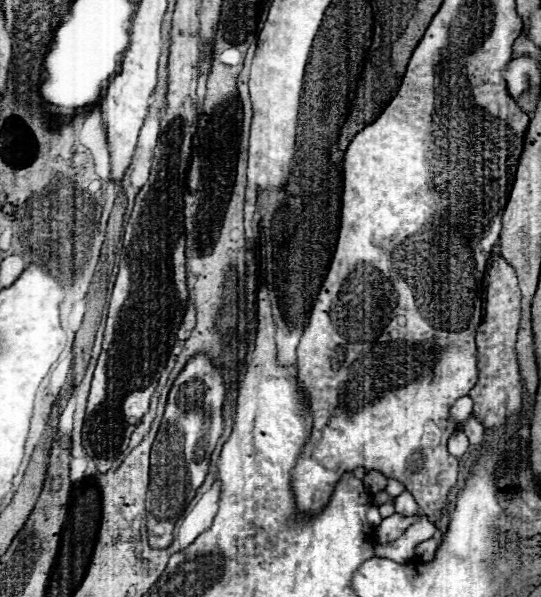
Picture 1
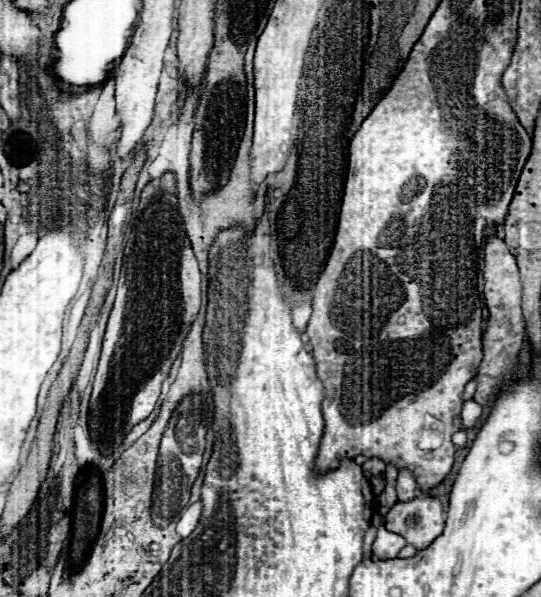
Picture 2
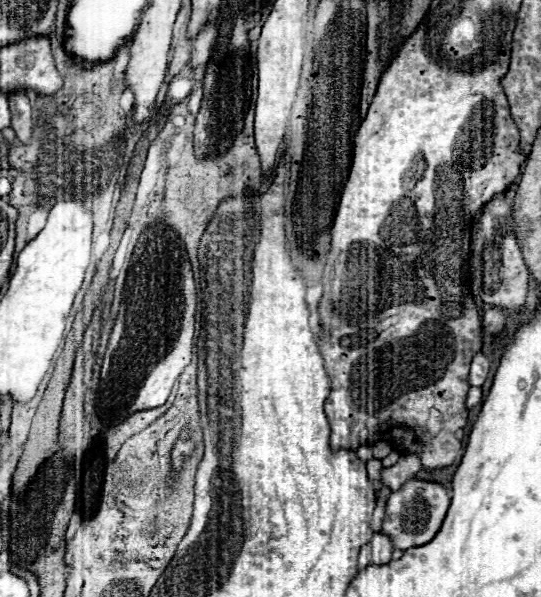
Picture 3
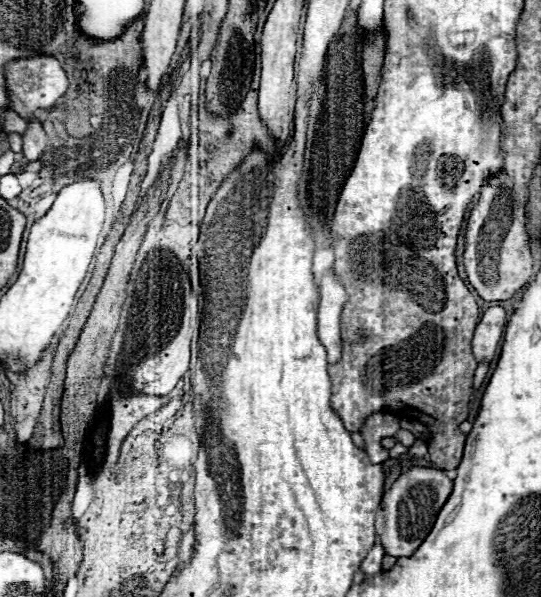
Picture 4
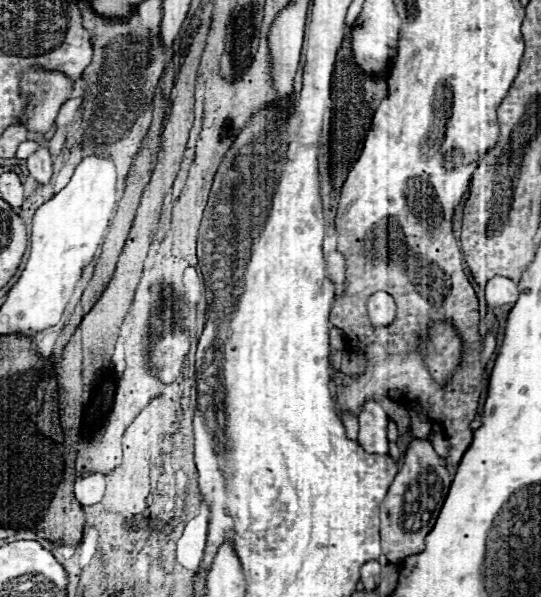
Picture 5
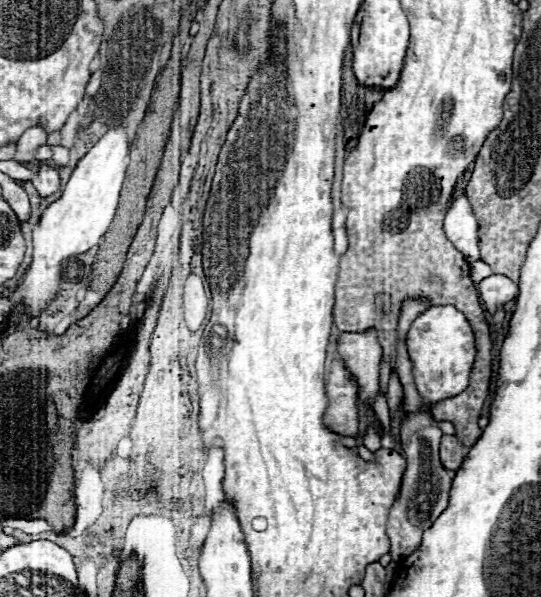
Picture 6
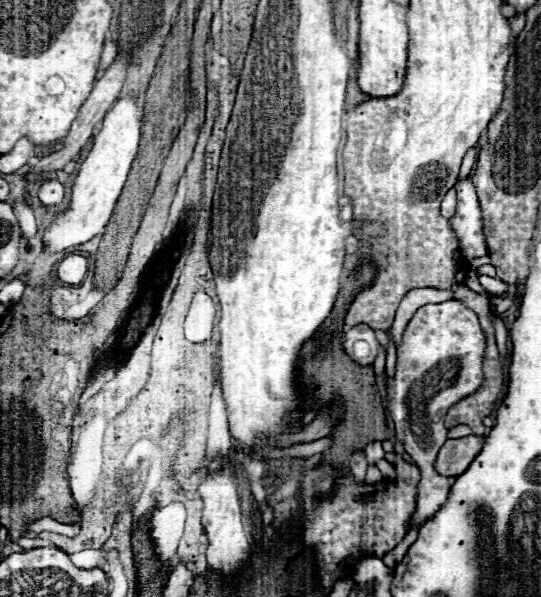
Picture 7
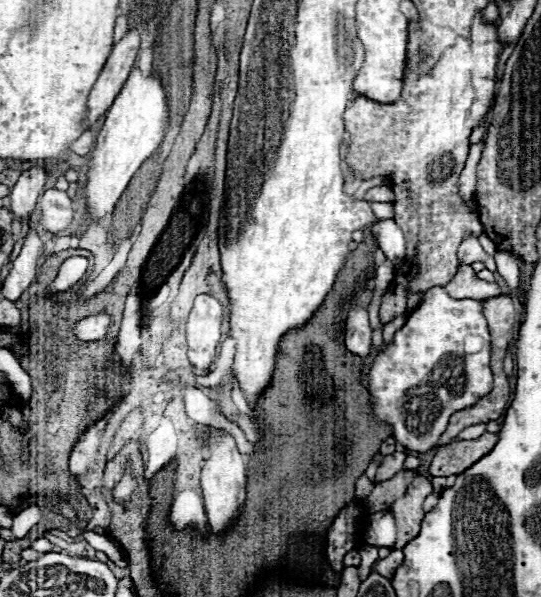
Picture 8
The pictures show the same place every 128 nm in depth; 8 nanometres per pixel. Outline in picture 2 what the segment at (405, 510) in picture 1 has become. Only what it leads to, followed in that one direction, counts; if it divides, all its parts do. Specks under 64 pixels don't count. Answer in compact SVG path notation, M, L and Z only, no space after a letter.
M400 470L400 472L398 472L396 492L398 492L398 502L412 500L412 498L418 494L418 492L416 492L416 482L414 482L414 476L410 474L410 470Z

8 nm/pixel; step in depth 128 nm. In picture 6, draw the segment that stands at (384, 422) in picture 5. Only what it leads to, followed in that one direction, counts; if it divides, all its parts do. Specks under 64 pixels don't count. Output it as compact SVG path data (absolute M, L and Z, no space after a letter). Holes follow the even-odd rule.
M344 332L340 336L338 352L350 380L354 380L358 386L360 402L374 406L378 396L378 372L382 360L382 348L376 340L376 332ZM376 422L376 424L372 424L372 426L368 426L368 428L364 430L364 438L362 438L362 442L364 442L364 446L366 446L370 452L376 452L376 450L380 450L378 422Z

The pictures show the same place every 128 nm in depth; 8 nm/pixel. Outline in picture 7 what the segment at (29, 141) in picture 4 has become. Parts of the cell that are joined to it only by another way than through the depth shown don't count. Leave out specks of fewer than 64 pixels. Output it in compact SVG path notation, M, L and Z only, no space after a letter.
M44 180L38 188L38 198L46 206L58 206L64 200L64 186L58 180Z

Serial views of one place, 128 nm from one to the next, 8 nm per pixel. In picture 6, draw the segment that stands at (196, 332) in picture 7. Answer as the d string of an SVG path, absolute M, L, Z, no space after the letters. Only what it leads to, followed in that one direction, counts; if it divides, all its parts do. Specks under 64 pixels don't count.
M192 273L187 277L189 283L184 293L184 315L190 316L190 328L196 330L204 324L206 312L209 310L209 297L204 289L203 280Z

